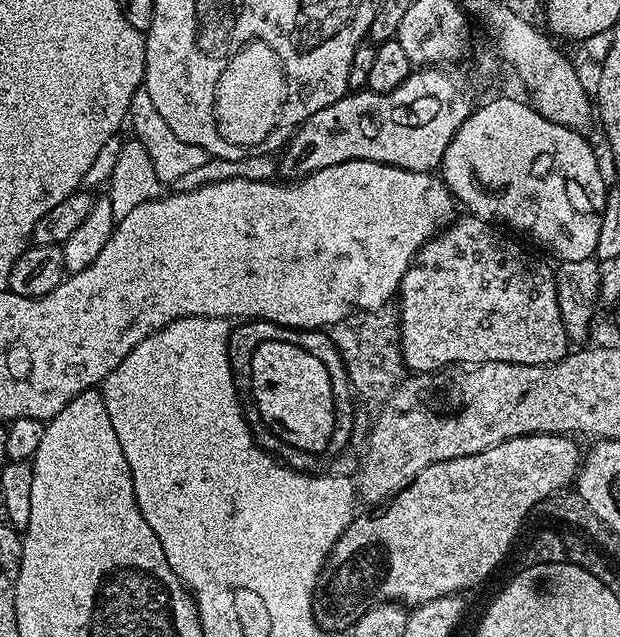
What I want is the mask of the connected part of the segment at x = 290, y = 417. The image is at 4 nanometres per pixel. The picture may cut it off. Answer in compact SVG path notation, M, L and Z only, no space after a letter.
M285 342L261 343L252 357L250 400L255 401L264 426L272 429L291 451L319 455L333 434L334 403L329 374L314 355Z

